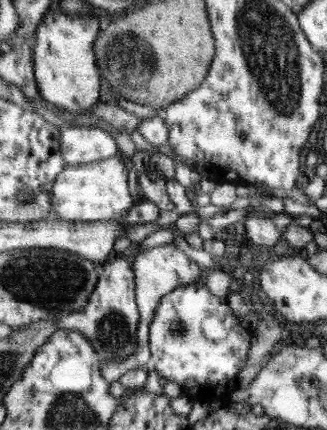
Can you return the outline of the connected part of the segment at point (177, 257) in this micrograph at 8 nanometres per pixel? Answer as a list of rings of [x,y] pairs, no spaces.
[[[164,244],[156,248],[149,248],[141,251],[132,263],[134,273],[137,278],[137,303],[141,308],[141,324],[138,327],[138,342],[136,352],[132,354],[132,358],[114,359],[114,361],[101,361],[102,376],[108,382],[119,382],[120,378],[128,372],[142,368],[146,365],[152,365],[153,355],[151,354],[150,332],[151,324],[156,317],[158,307],[162,304],[162,298],[168,293],[174,292],[174,289],[182,285],[196,284],[198,280],[205,278],[205,270],[202,266],[193,262],[188,258],[188,254],[184,250],[180,250],[176,244]]]

